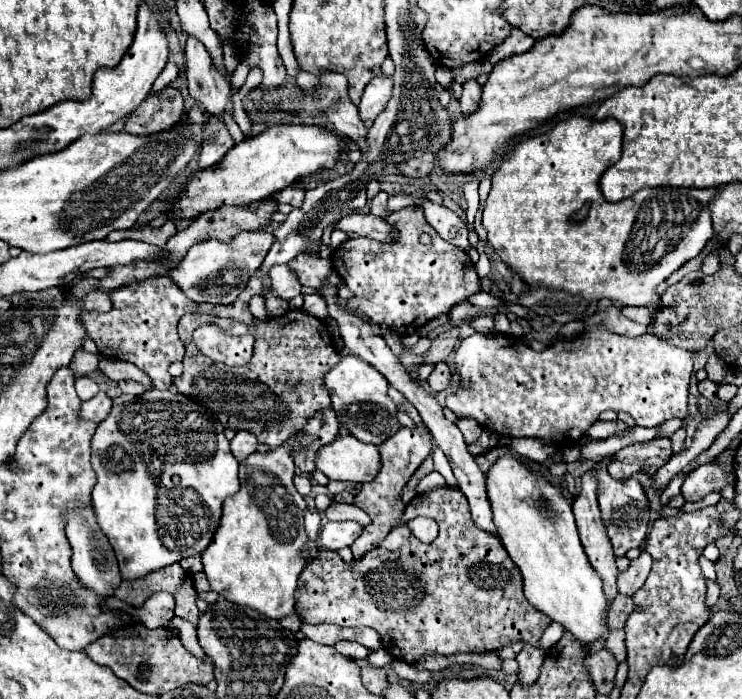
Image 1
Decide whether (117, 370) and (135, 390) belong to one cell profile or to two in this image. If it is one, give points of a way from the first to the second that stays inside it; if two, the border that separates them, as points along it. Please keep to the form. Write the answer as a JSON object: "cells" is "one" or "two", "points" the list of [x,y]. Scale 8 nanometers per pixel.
{"cells":"two","points":[[117,385],[121,380],[136,380],[145,387],[146,391]]}

